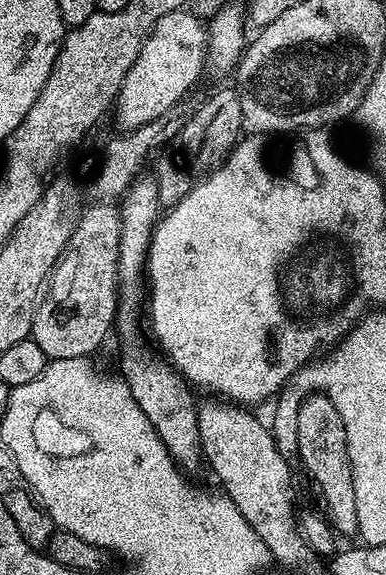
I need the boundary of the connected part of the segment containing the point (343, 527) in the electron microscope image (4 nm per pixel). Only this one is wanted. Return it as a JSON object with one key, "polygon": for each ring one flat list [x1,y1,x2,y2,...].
{"polygon":[[326,395,312,396,301,406,299,420,297,422,297,459,303,464,303,469,311,479,315,487,315,493,319,496,322,512,331,528,336,534,351,537,359,529,361,518,359,516,359,500,353,495,353,471,347,454,347,432,343,426,343,414,335,409,333,403]]}

